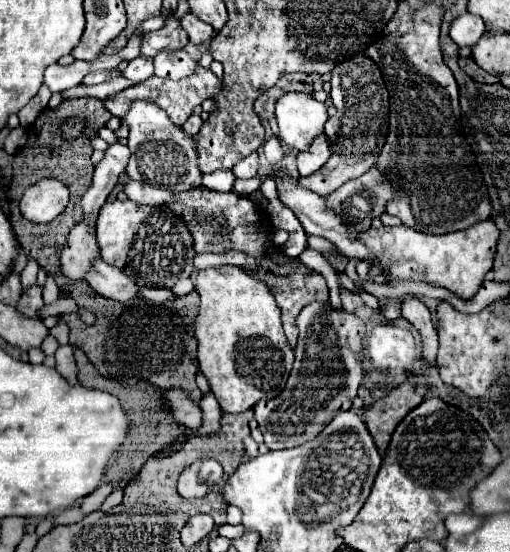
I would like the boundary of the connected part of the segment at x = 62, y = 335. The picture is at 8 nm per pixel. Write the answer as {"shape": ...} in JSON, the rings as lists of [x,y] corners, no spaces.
{"shape":[[[59,317],[59,321],[57,321],[57,325],[49,329],[49,333],[51,333],[53,337],[57,337],[57,341],[59,341],[61,345],[69,343],[69,327],[65,325],[65,321],[63,321],[61,317]]]}

